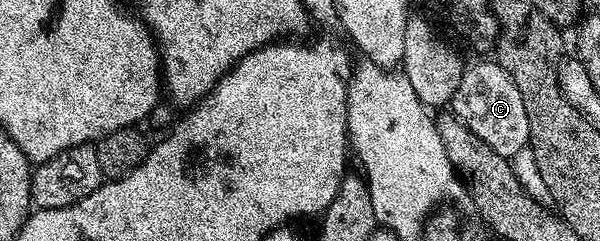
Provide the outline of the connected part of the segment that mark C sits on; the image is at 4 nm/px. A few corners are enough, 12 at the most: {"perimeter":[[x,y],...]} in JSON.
{"perimeter":[[496,59],[464,69],[451,111],[495,154],[529,142],[527,110]]}

